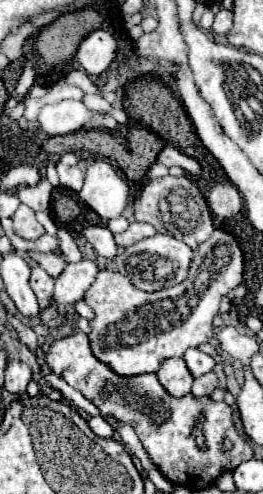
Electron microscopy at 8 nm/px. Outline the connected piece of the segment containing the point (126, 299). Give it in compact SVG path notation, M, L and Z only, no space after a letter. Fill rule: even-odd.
M215 227L213 235L199 245L189 277L179 285L149 293L137 289L129 277L113 269L99 269L95 283L85 293L95 317L89 319L89 347L93 355L119 377L155 373L169 357L183 357L189 347L209 343L213 317L219 313L223 295L243 283L243 253L233 233Z

